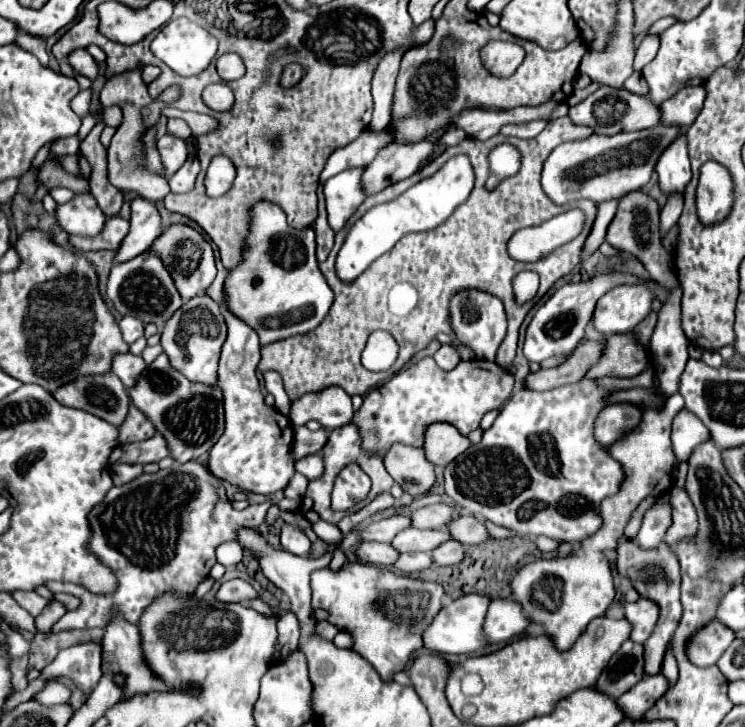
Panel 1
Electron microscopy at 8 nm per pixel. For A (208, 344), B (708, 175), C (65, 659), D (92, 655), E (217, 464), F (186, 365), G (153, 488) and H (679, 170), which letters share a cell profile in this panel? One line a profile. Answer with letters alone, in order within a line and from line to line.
A F
B
C D
E
G
H

